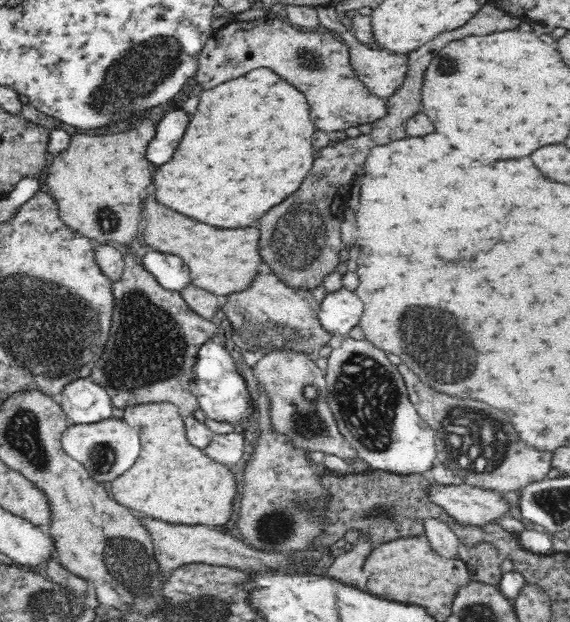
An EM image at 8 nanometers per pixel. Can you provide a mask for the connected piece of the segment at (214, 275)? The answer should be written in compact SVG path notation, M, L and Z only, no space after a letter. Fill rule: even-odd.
M149 198L142 205L145 217L143 237L150 249L179 256L189 268L194 286L214 293L215 296L229 296L245 291L259 273L259 229L217 229L207 223L191 221L189 217L169 211L165 205Z

